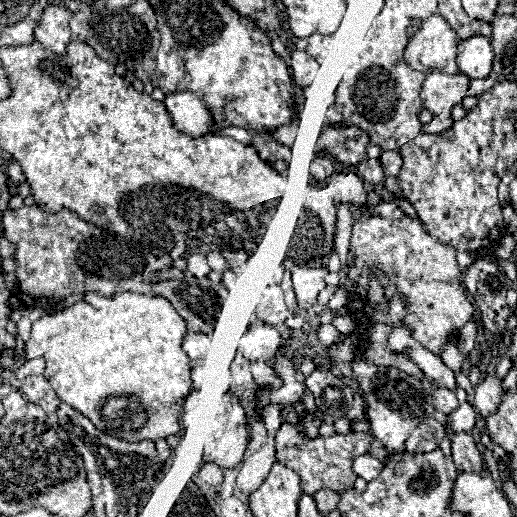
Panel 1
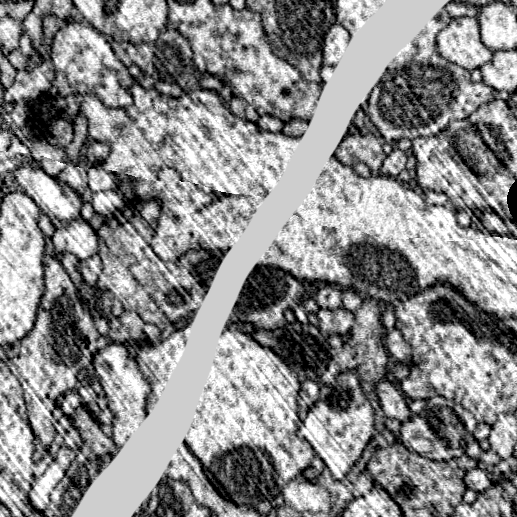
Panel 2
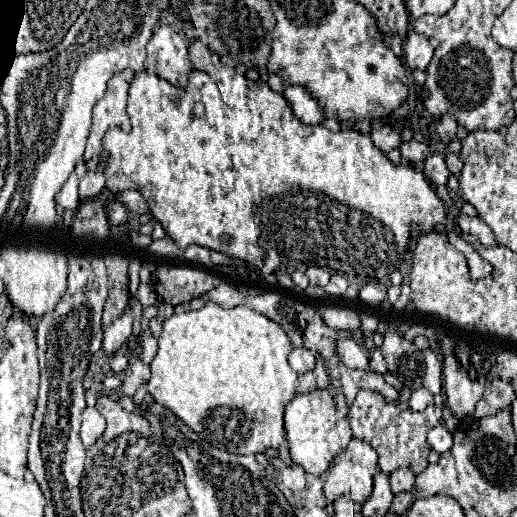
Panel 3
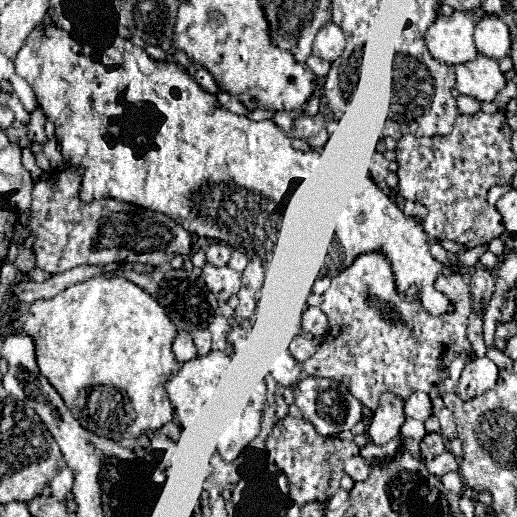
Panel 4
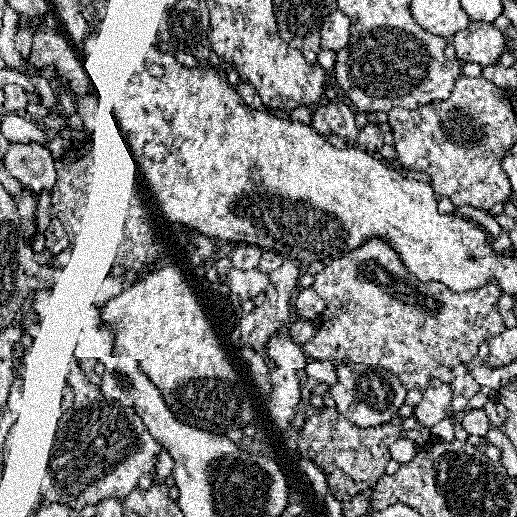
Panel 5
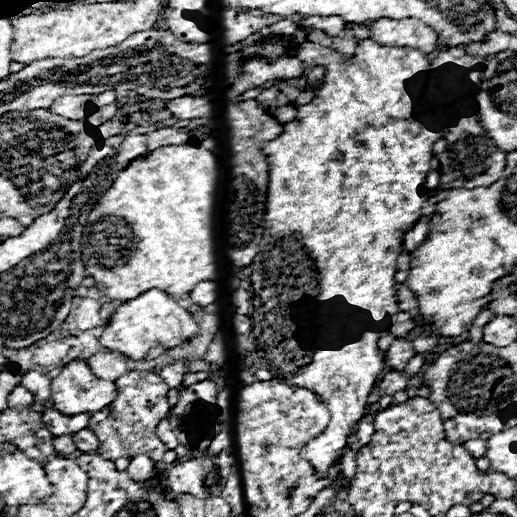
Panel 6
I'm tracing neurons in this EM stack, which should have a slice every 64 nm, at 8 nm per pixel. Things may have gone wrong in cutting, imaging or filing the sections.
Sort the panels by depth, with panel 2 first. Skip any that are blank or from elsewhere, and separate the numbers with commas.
2, 5, 4, 6, 3, 1

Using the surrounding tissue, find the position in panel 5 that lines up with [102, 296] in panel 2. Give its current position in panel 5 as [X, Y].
[49, 225]

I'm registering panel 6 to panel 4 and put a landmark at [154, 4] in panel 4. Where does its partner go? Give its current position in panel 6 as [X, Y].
[478, 161]

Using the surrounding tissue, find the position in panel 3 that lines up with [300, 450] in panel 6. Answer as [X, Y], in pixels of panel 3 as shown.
[471, 287]

